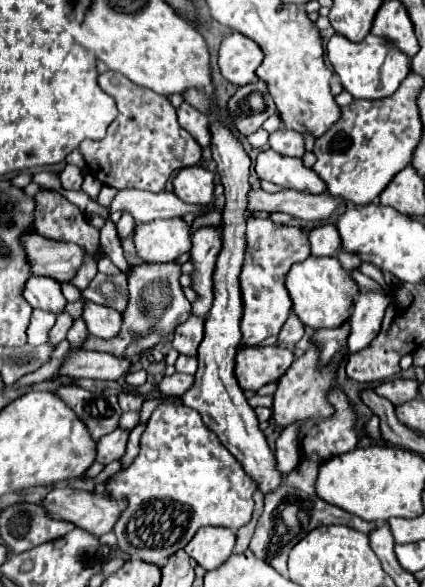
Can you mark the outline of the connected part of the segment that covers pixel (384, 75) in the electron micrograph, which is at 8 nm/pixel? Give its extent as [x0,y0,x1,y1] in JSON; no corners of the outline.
[326,34,408,100]

